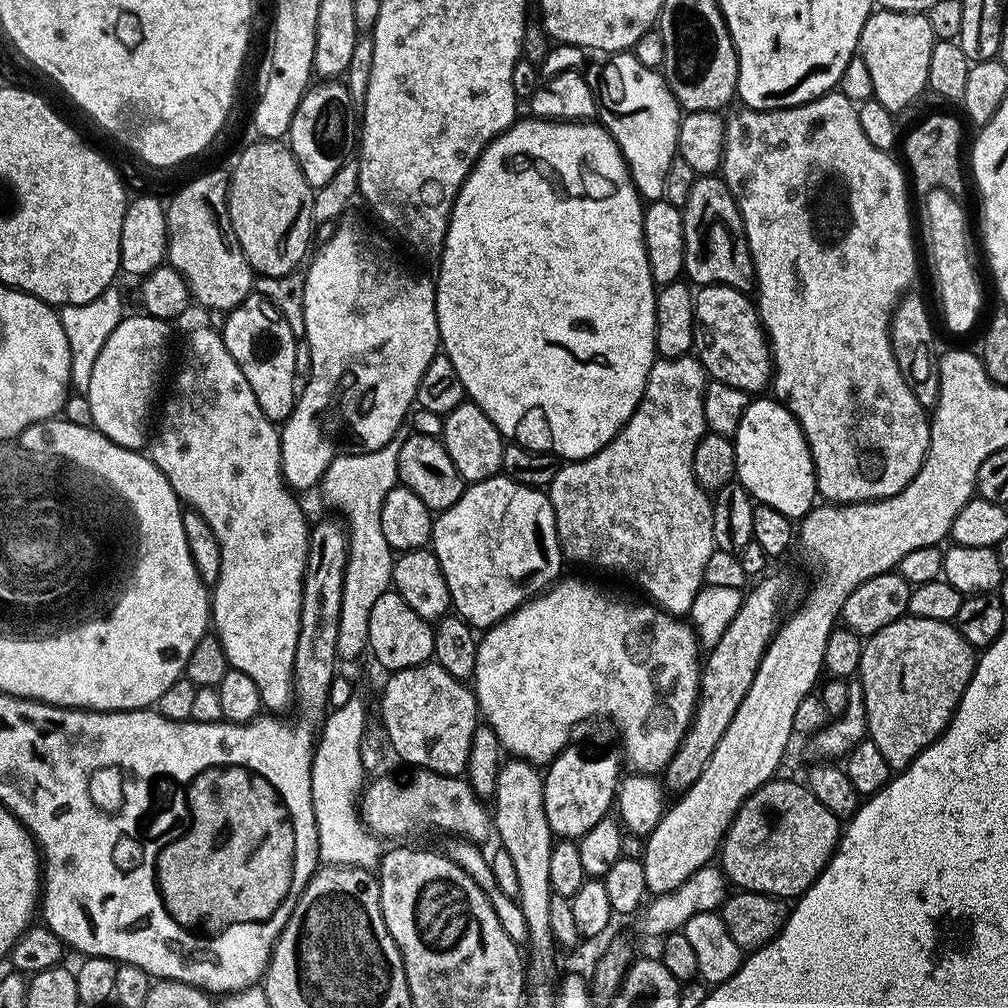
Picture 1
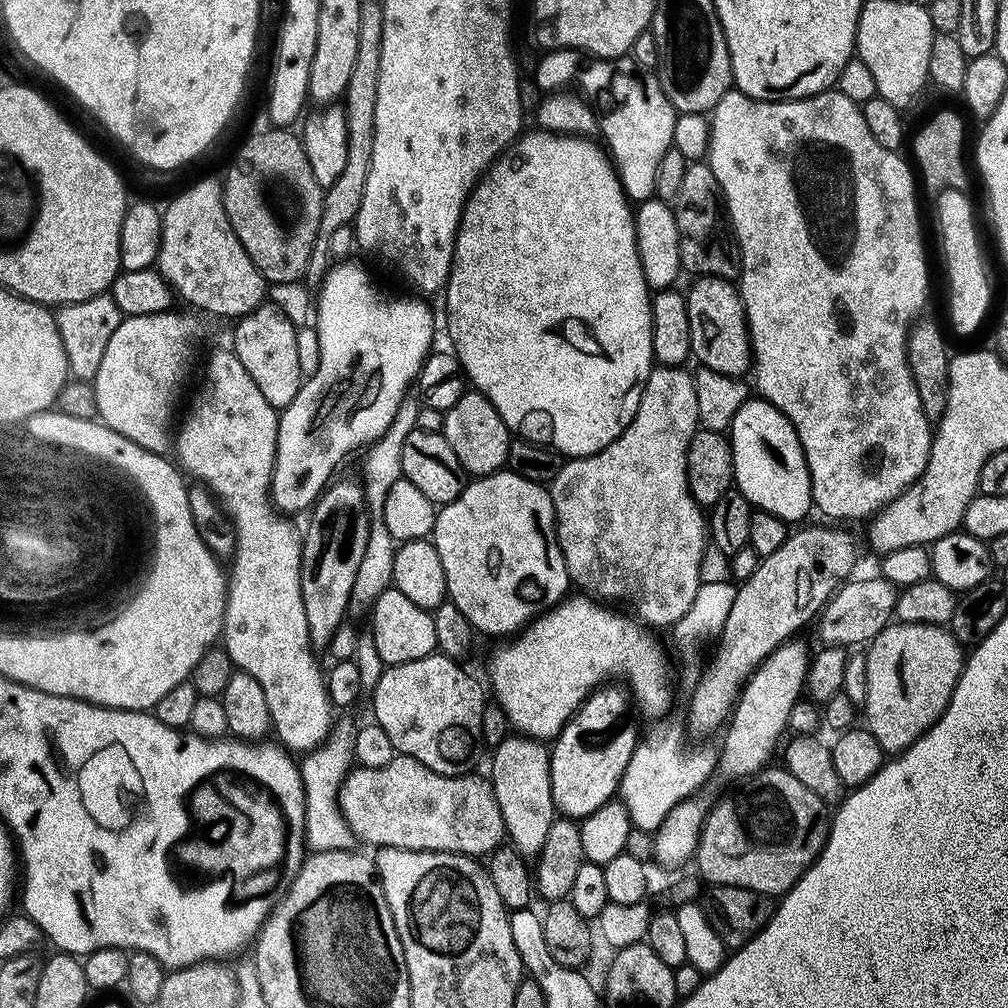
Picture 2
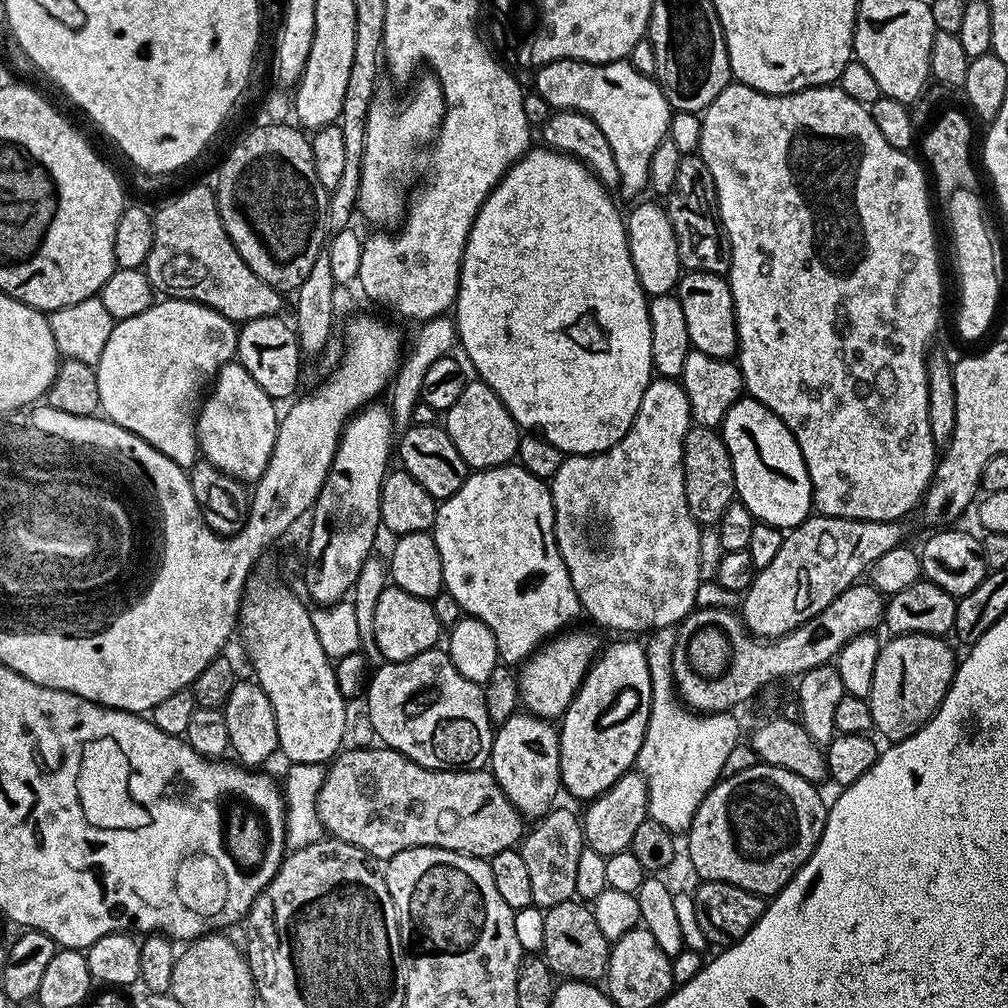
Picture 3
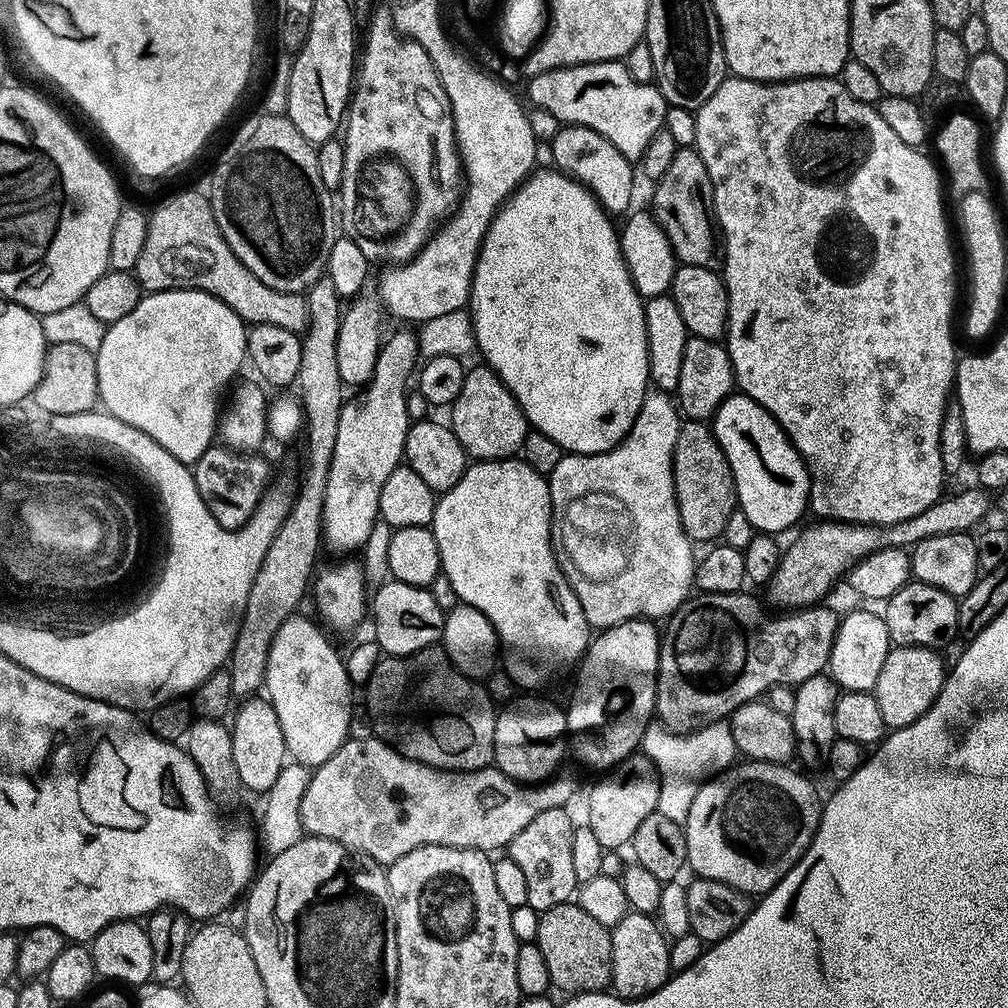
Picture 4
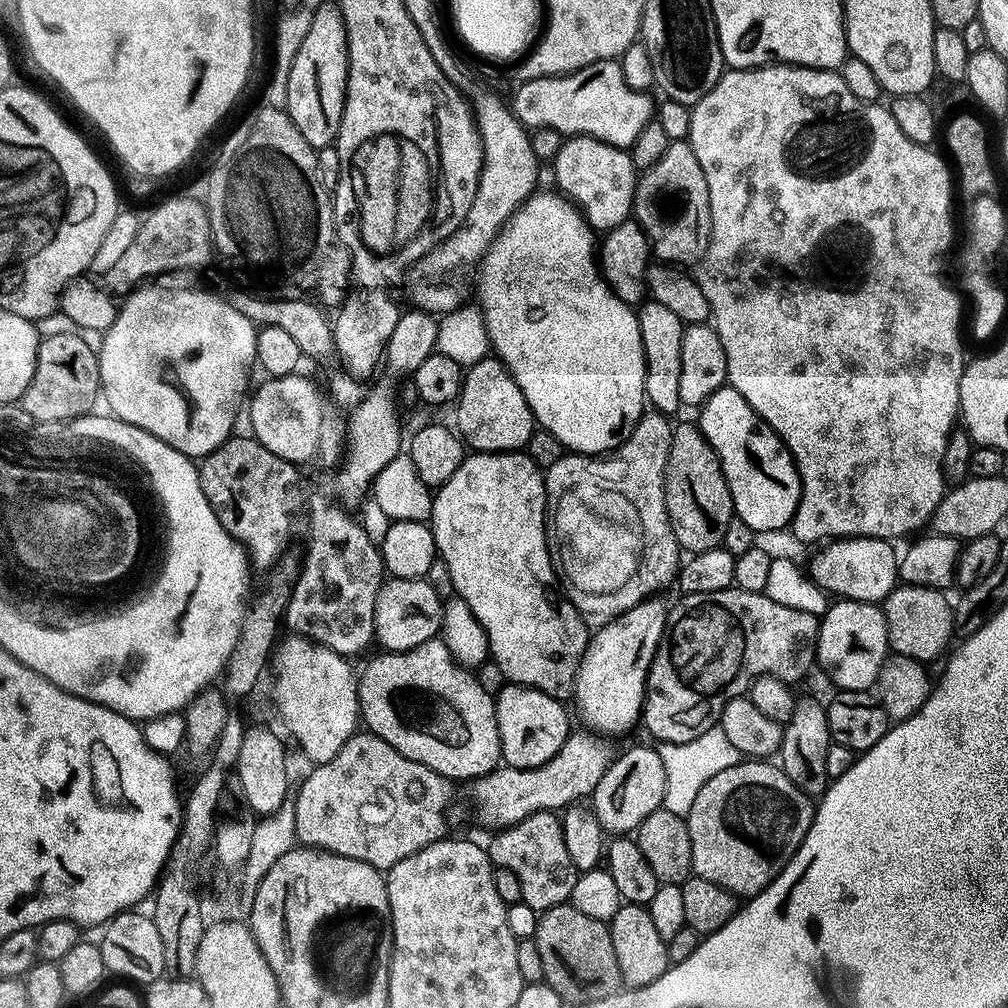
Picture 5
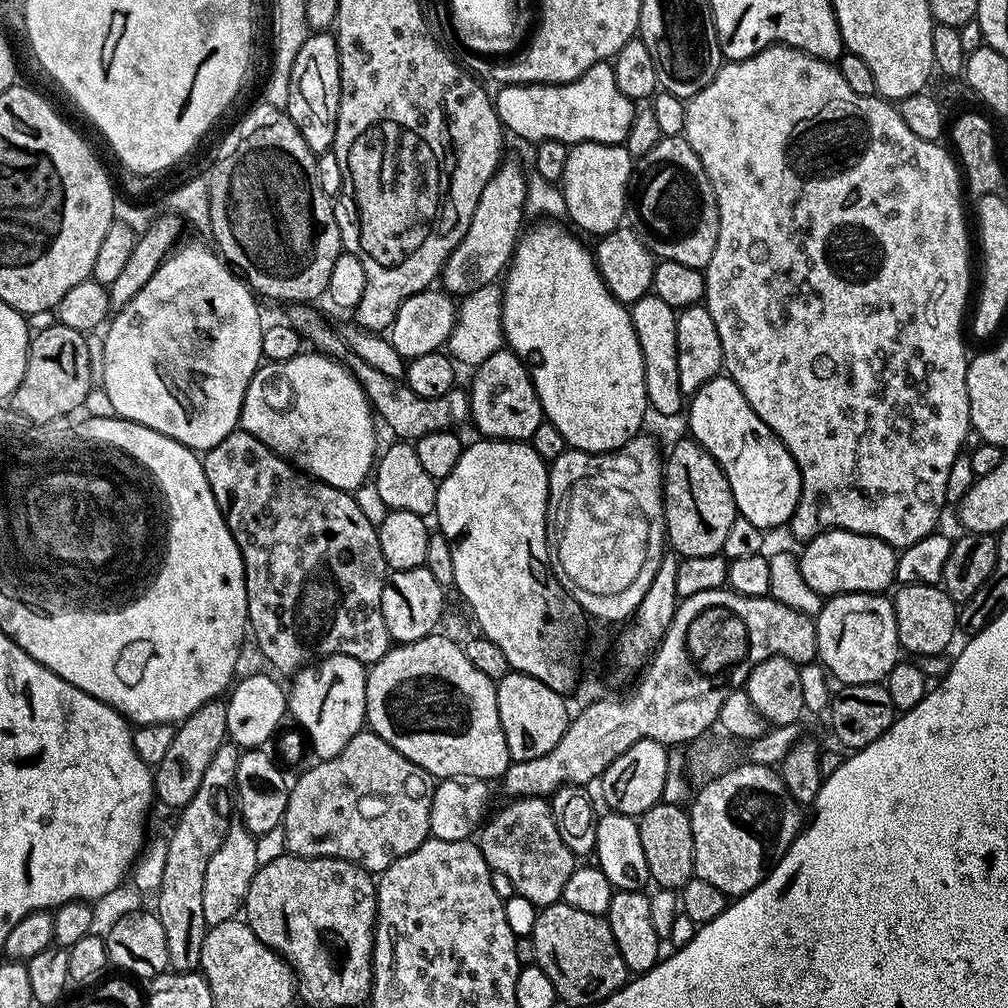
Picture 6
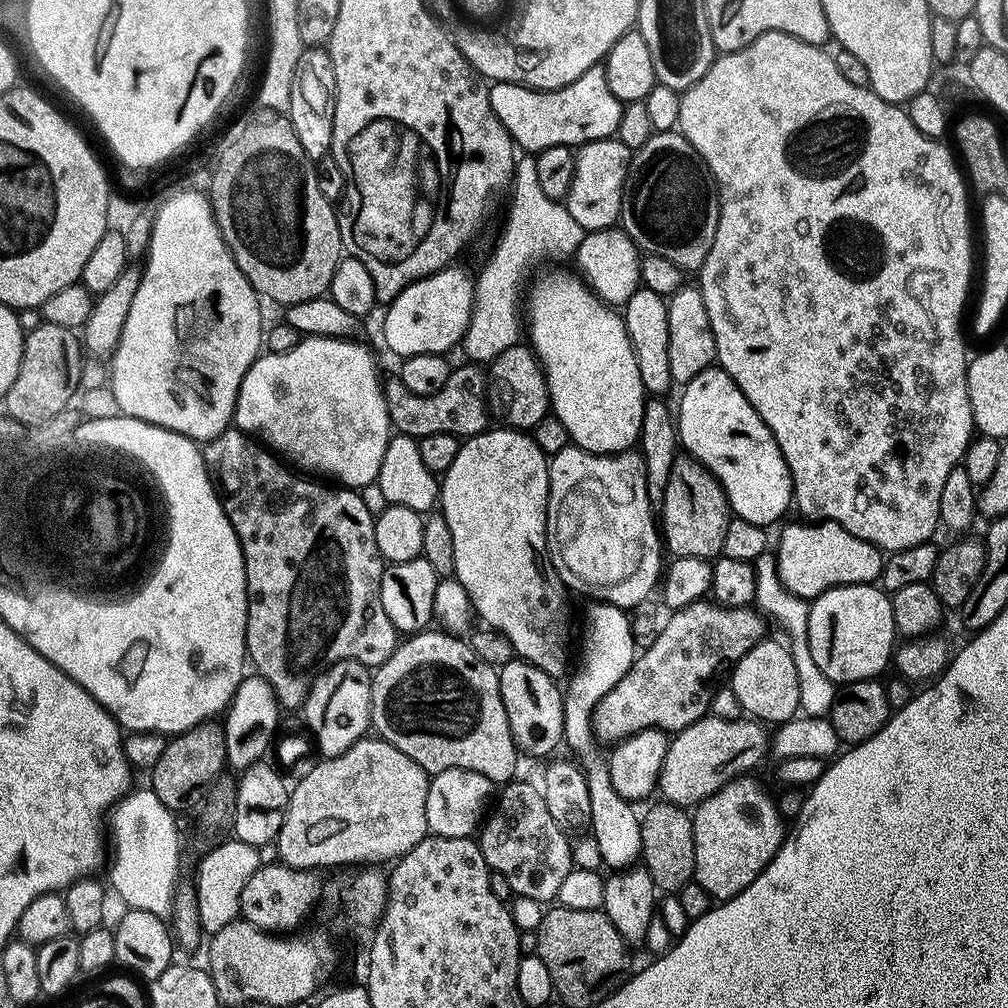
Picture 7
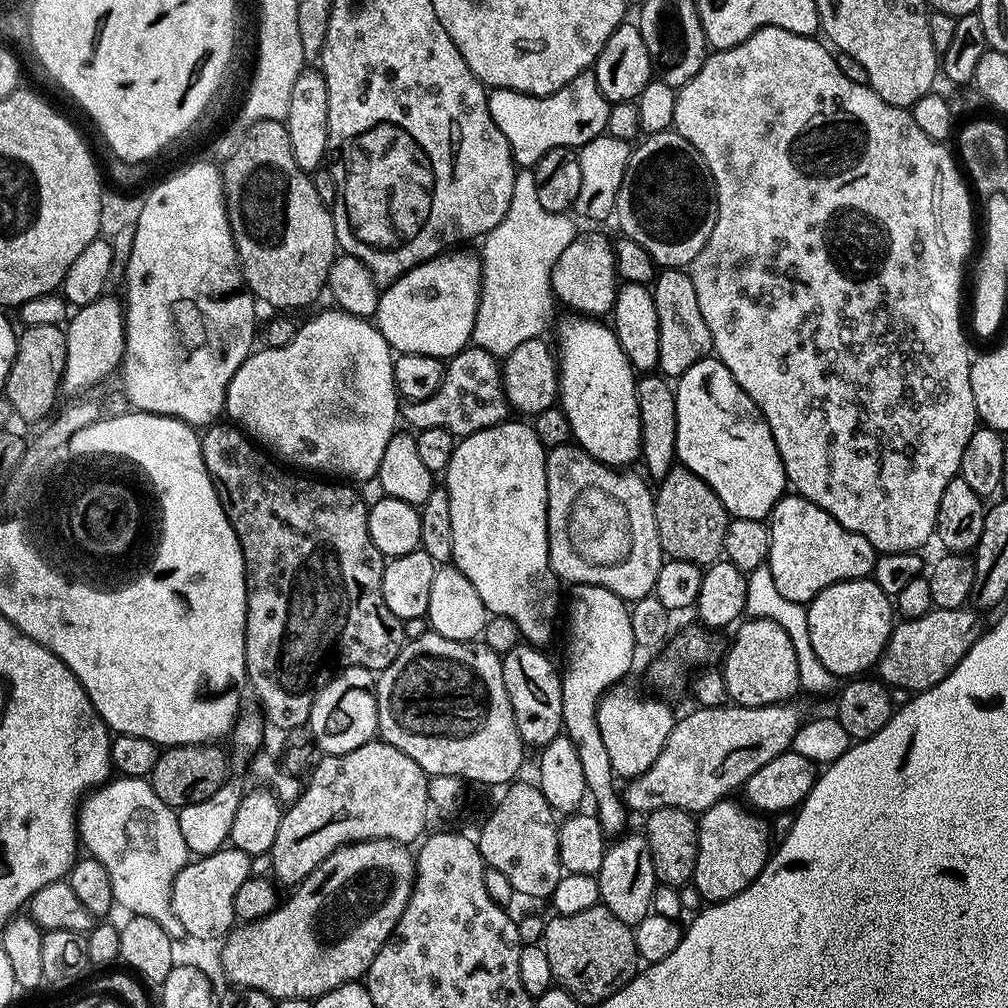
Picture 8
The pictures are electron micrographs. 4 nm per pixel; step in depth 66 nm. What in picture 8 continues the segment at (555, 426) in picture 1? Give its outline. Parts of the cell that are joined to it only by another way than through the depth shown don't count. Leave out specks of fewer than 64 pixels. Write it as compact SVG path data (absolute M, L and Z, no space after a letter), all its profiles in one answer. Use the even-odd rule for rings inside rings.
M584 314L569 317L555 325L555 343L560 365L558 404L570 418L573 441L610 468L620 470L635 465L632 463L637 463L640 455L637 373L607 323Z

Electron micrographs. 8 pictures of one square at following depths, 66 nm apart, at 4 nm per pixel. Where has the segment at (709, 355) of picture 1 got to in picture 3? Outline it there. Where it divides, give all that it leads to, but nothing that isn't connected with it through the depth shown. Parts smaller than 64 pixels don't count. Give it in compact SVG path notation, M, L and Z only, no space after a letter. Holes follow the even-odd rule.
M685 271L676 285L675 296L682 302L682 315L686 318L686 330L690 334L692 348L702 354L710 354L710 358L727 360L735 357L738 352L736 342L736 307L732 291L727 279L718 272L689 272Z

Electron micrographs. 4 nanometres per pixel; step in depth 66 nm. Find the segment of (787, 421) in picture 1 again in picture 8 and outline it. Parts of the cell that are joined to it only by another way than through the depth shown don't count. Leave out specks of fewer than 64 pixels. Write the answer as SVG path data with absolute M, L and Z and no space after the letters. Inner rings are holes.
M705 358L694 362L686 374L675 381L676 405L678 406L678 438L676 439L676 458L683 467L689 468L702 482L706 482L718 494L722 506L726 506L729 517L741 520L764 520L771 517L772 507L786 492L786 477L774 434L764 420L758 406L734 382L734 374L726 370L721 360Z

